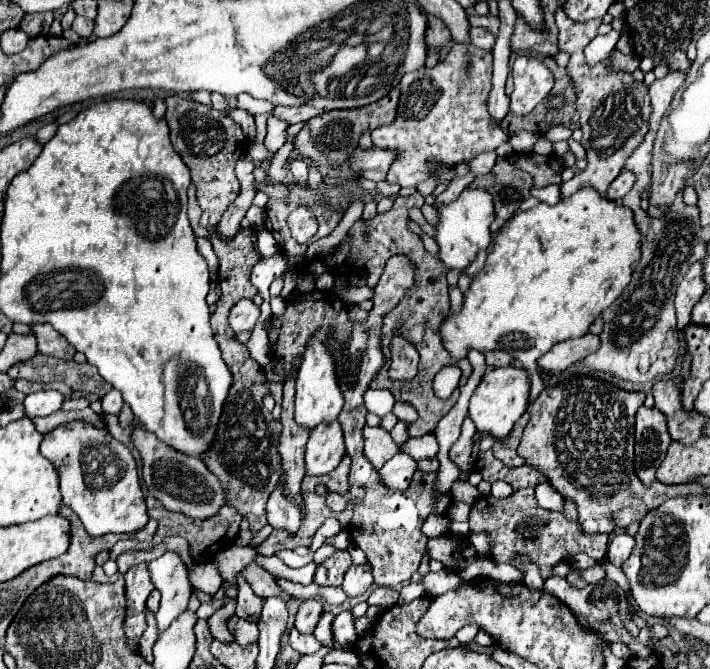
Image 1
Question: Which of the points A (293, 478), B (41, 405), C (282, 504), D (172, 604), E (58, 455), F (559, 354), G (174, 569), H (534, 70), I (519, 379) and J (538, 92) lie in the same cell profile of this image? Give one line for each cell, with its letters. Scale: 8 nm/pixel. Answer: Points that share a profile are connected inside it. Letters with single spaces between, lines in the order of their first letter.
A
B
C
D G
E
F
H J
I

